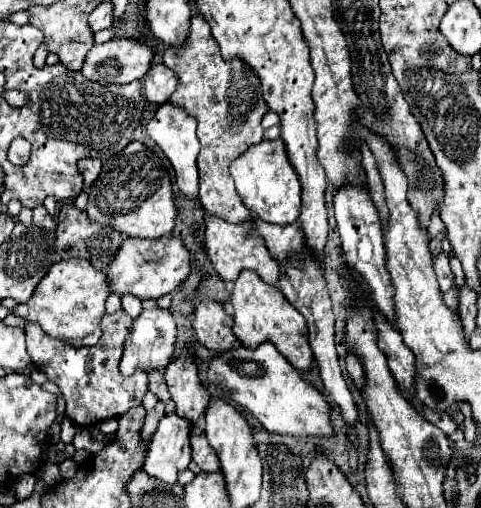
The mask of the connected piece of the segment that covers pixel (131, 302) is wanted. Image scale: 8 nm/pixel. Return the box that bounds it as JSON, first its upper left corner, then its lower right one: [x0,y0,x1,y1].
[121,297,141,319]

